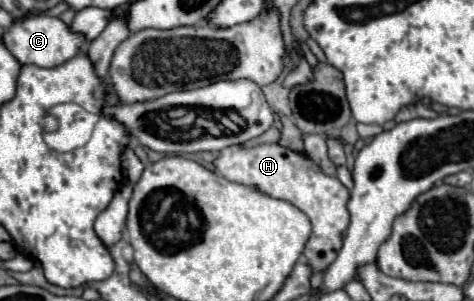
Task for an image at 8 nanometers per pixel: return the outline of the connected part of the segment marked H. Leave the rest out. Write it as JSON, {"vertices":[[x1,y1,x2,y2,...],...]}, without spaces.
{"vertices":[[262,143,256,147,244,147,244,145,232,145,222,151,218,151,214,159,216,173,242,185,254,185,262,193,268,193,270,197,290,201,300,211,304,211,312,223,312,235,306,243,304,257,314,267,314,271,324,271,338,255,342,247,342,235,348,229,350,217,348,217,348,189,338,181,338,177,326,175,318,163,314,163,304,153,296,153,288,147,282,147,280,143]]}

